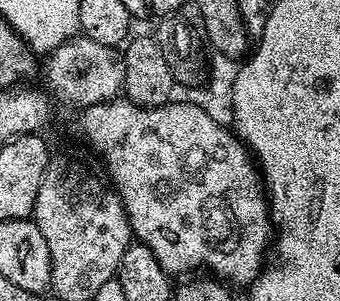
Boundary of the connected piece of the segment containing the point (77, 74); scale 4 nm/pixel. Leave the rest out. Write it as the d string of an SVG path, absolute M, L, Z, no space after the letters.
M76 36L54 48L44 60L45 82L50 92L65 106L93 106L96 102L112 101L122 93L125 64L122 55L107 44L95 44L95 40Z

